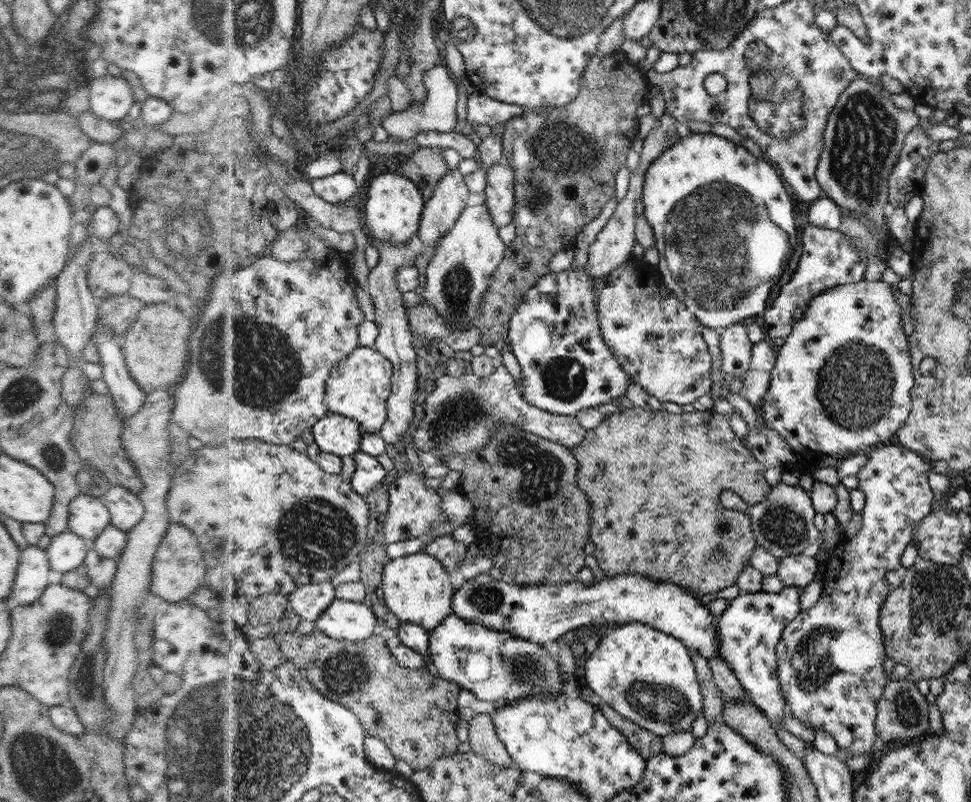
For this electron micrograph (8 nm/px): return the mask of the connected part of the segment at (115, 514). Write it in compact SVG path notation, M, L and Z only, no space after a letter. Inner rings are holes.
M112 485L102 499L108 507L110 523L127 533L140 522L145 512L139 495L122 485Z

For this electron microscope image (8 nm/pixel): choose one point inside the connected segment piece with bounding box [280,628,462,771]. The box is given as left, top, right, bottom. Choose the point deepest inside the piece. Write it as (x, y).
(416, 711)

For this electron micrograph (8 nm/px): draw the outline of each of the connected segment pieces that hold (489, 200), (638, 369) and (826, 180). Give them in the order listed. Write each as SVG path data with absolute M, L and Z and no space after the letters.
M505 156L498 163L488 167L486 171L485 202L488 205L488 210L491 211L495 225L502 227L512 222L514 216L514 205L516 205L514 194L515 174Z
M639 257L639 260L620 264L607 278L606 286L600 288L598 297L599 326L608 348L614 352L620 366L632 375L633 382L661 403L692 405L696 398L708 394L712 388L712 358L700 332L701 324L698 324L694 314L687 310L675 292L665 286L658 266L652 266Z
M860 76L855 79L839 97L834 112L827 120L827 128L824 133L824 148L822 160L818 166L818 181L822 184L823 194L837 203L841 210L850 210L856 217L862 217L868 226L876 227L876 231L882 231L884 221L884 206L888 202L888 174L894 168L903 140L906 134L919 123L919 113L916 110L903 110L896 107L891 99L881 94L882 87L872 79Z

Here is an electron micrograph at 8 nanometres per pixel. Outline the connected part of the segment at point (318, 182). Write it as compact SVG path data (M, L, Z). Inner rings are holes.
M343 170L339 173L310 181L315 191L324 200L332 204L339 204L345 200L353 200L356 192L358 192L358 182L354 179L354 175Z

